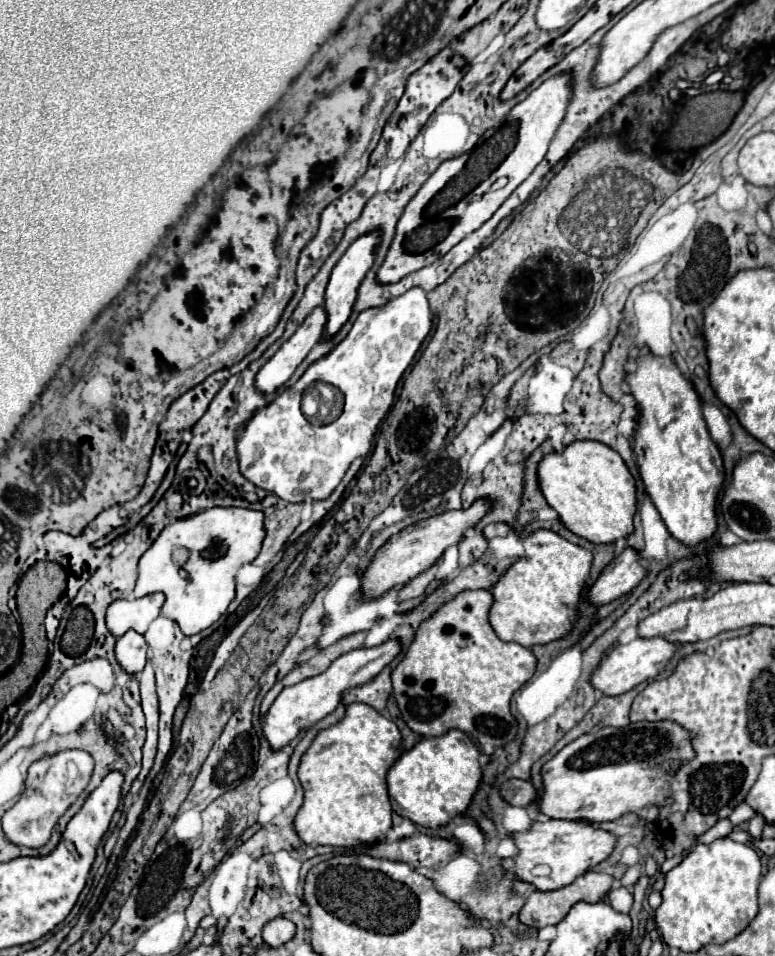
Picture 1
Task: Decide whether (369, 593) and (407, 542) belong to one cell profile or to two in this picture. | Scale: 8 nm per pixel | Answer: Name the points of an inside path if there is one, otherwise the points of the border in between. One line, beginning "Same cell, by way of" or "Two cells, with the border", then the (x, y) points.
Same cell, by way of (392, 569)

